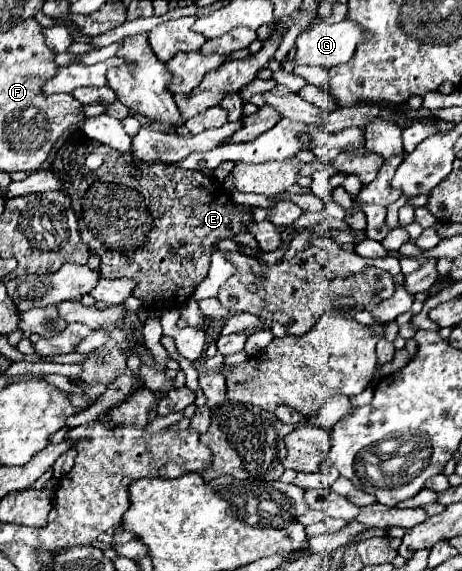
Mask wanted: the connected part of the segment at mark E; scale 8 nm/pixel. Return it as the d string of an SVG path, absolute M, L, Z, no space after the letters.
M75 132L69 140L61 142L64 142L63 146L59 141L55 143L42 168L51 167L61 180L63 192L71 198L73 212L79 220L81 240L101 258L99 274L111 280L123 276L131 278L135 282L133 294L147 310L183 308L195 288L205 280L209 258L215 252L217 242L247 232L253 222L251 206L235 204L217 178L209 178L199 170L161 166L161 162L137 162L131 154L117 154L117 150L111 150L109 146L89 142L83 132Z

